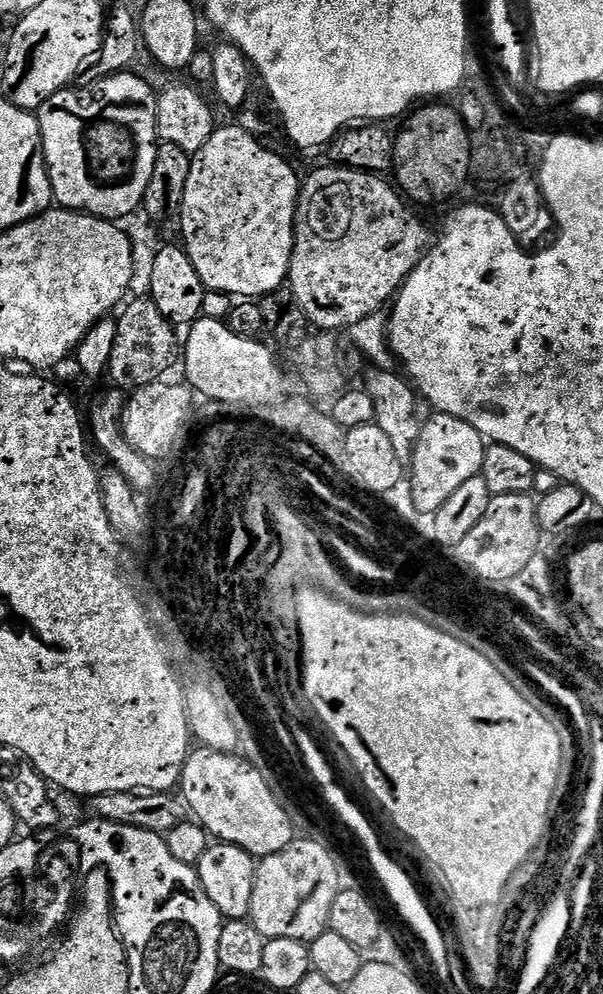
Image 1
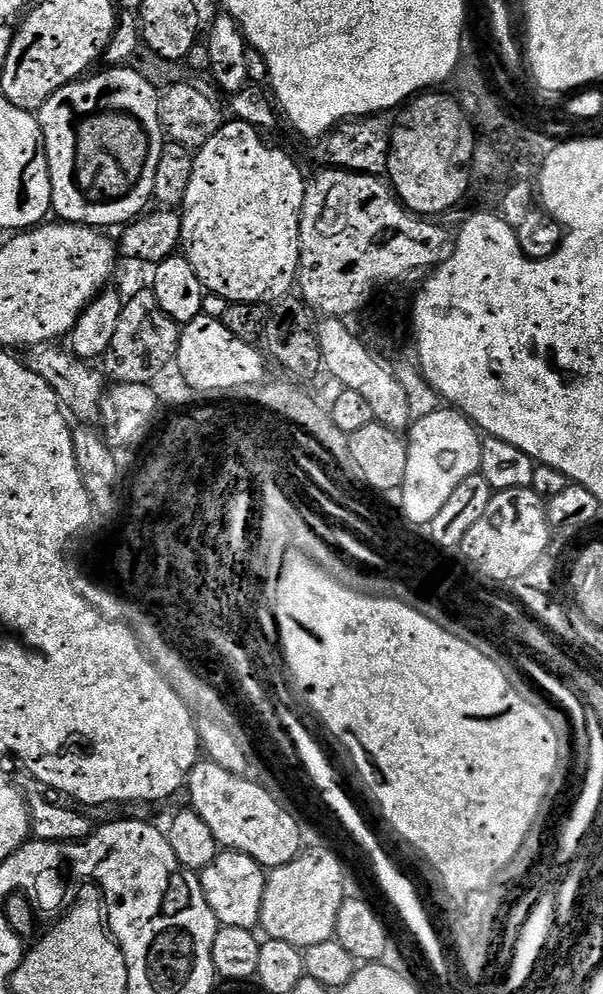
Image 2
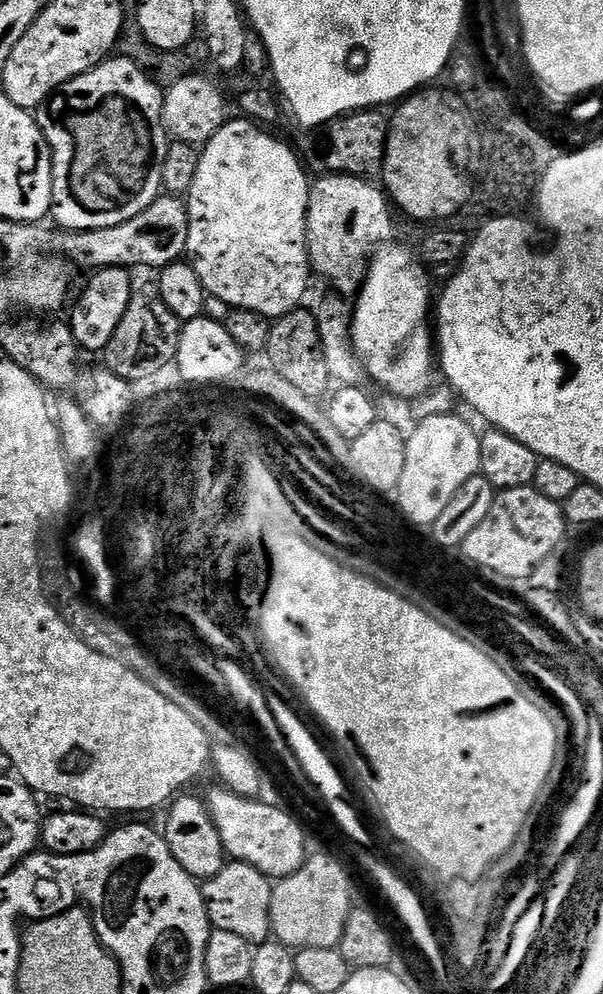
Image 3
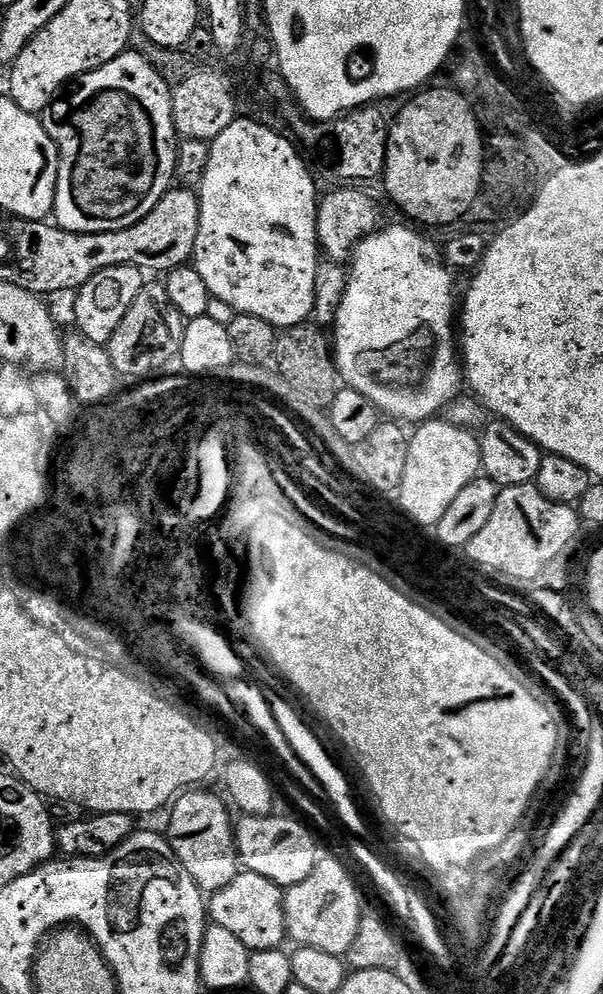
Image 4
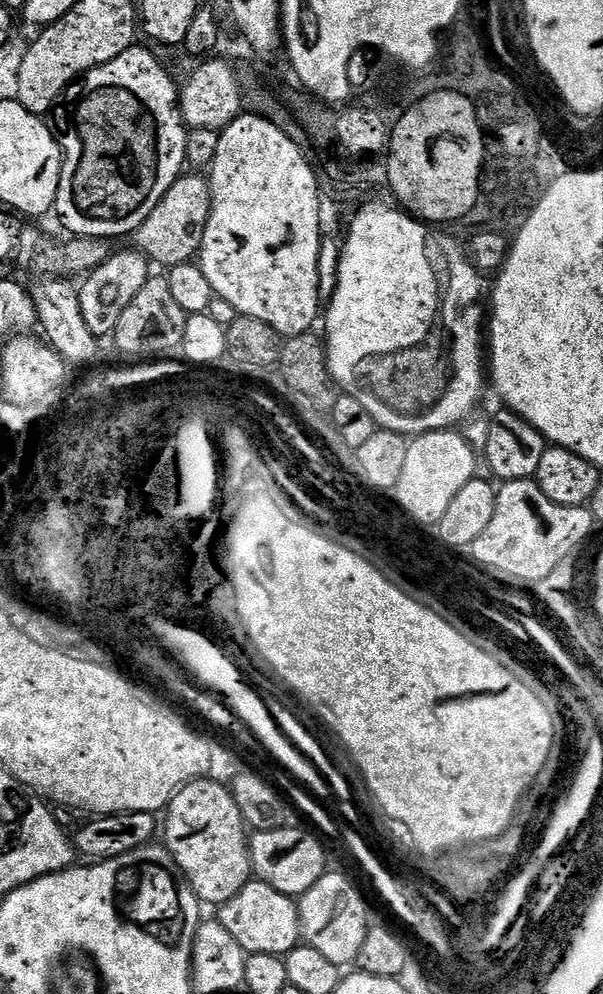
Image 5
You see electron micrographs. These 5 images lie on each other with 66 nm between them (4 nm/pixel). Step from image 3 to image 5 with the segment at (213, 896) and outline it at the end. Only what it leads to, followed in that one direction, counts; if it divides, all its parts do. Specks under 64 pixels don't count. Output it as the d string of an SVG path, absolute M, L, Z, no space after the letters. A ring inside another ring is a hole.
M249 880L245 888L234 894L234 898L230 898L230 902L219 905L218 912L220 924L226 926L234 942L238 942L238 946L242 946L242 950L248 956L270 954L283 958L302 943L300 909L297 901L274 890L274 886L270 886L264 880Z

